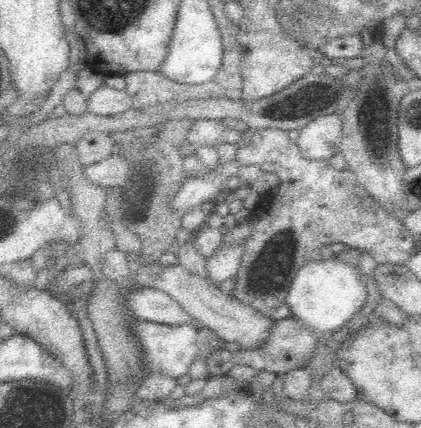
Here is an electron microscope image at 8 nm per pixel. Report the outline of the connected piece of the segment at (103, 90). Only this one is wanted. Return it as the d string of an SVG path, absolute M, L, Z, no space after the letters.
M107 85L100 86L87 100L87 112L95 116L118 116L129 107L128 94Z

